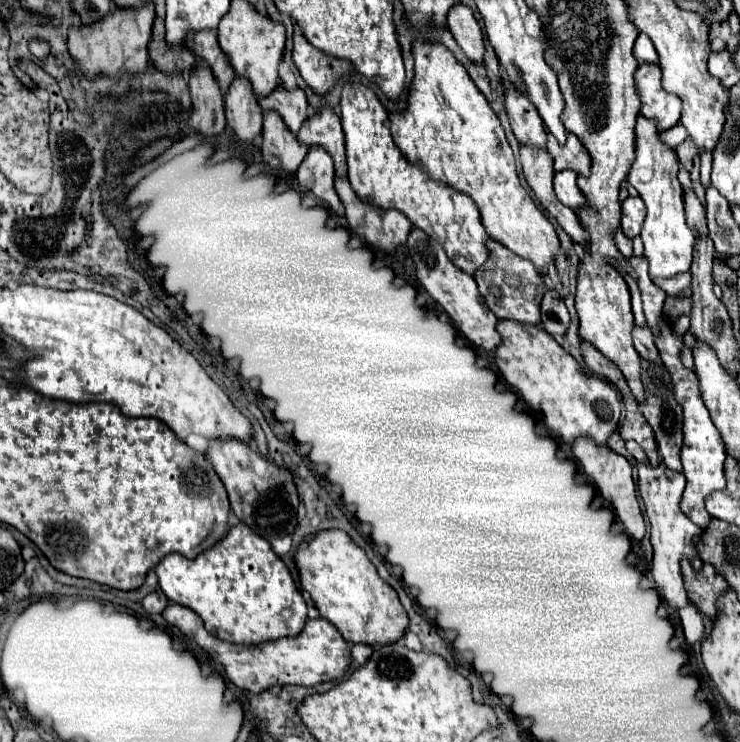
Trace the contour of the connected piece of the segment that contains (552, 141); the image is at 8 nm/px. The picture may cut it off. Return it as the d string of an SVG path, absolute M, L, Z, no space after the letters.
M547 131L547 151L555 161L555 171L573 169L575 173L581 173L585 177L589 175L591 157L587 155L587 149L579 143L579 139L573 133L567 131L565 145L559 145L557 139Z

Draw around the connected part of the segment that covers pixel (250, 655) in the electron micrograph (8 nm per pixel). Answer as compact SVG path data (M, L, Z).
M171 603L163 617L167 623L175 625L183 635L193 639L201 649L205 649L217 663L225 667L225 675L241 689L251 693L261 693L273 685L301 685L315 687L323 681L343 679L351 665L351 651L341 633L325 619L309 619L305 629L297 637L285 637L277 641L267 641L259 645L235 645L221 641L207 633L201 617L189 607Z

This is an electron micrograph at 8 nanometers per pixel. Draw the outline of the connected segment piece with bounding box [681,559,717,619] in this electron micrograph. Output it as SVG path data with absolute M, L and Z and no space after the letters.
M683 559L681 563L683 563L681 565L683 577L685 577L685 587L687 587L691 603L695 603L695 607L699 611L703 611L709 619L715 619L715 611L717 611L715 609L715 597L717 597L717 593L709 585L707 577L701 571L695 571L687 559Z

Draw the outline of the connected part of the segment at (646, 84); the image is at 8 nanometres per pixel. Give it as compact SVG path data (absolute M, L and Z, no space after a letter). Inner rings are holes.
M643 63L635 75L639 95L641 95L641 113L649 119L659 121L659 129L669 129L679 121L681 103L675 95L663 91L661 71L655 63Z

